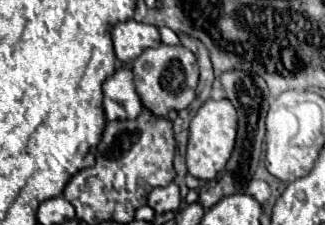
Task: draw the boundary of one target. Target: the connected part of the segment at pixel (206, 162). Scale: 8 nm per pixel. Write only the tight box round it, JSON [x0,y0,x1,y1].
[187,99,237,181]

